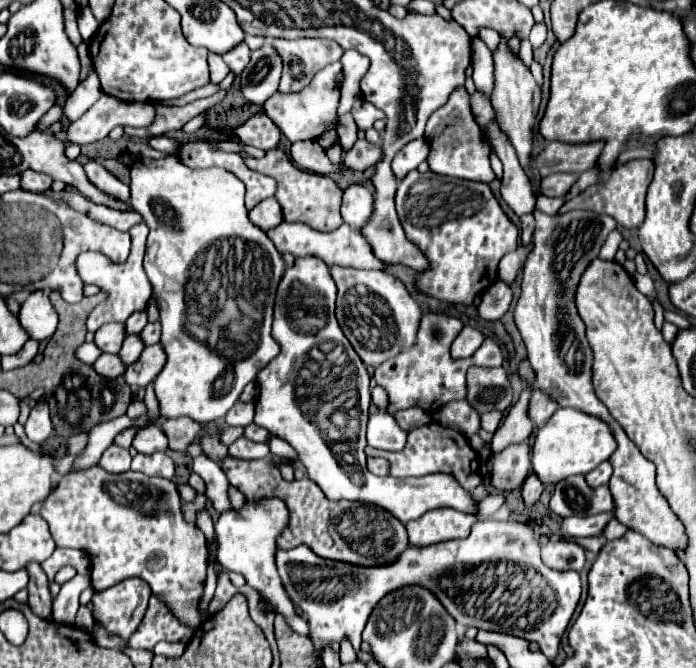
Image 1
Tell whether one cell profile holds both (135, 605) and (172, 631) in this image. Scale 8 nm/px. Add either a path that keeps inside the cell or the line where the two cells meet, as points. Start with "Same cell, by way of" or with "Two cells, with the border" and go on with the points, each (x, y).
Two cells, with the border (128, 640), (139, 628), (152, 595)

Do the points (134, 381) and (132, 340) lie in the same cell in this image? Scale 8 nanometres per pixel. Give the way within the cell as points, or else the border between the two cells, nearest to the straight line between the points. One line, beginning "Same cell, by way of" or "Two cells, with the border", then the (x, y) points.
Two cells, with the border (127, 366), (132, 365), (141, 356), (141, 353), (143, 352), (143, 349), (145, 349), (146, 346)

